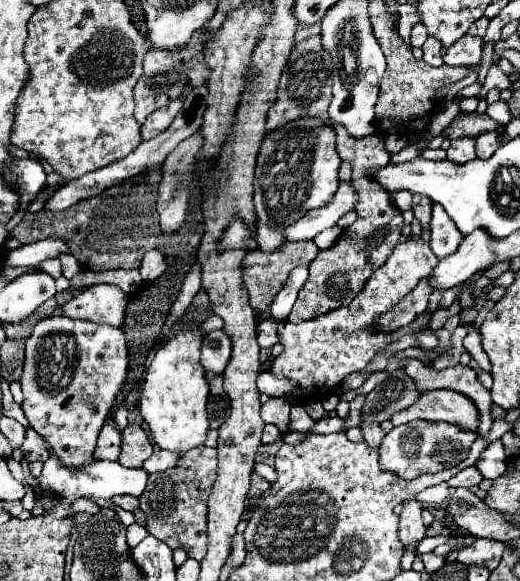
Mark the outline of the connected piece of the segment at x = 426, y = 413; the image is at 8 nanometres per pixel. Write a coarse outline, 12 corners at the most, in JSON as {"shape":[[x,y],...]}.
{"shape":[[426,391],[390,421],[446,421],[478,433],[474,401],[456,391]]}

